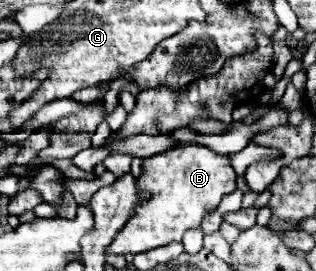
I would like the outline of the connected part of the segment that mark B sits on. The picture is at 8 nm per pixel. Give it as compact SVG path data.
M179 144L169 152L147 158L145 172L139 178L139 188L147 190L151 198L139 204L137 214L115 236L107 252L139 254L169 242L181 242L187 230L197 228L203 216L219 206L223 194L229 194L237 188L235 178L237 174L227 156L219 156L199 144Z

